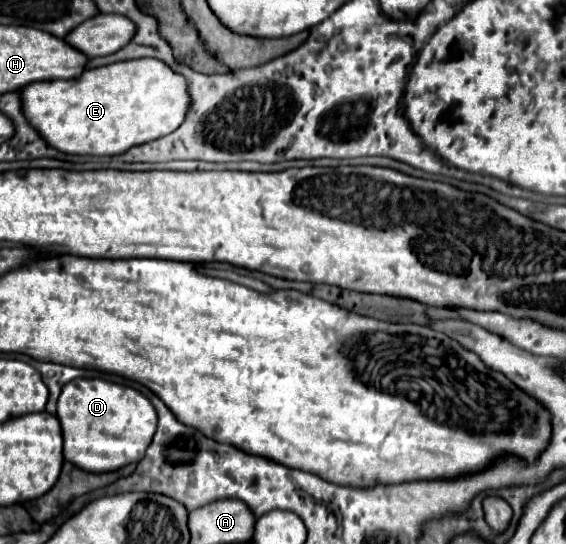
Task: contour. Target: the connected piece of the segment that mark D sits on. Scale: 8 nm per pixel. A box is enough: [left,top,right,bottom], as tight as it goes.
[58,378,156,472]

